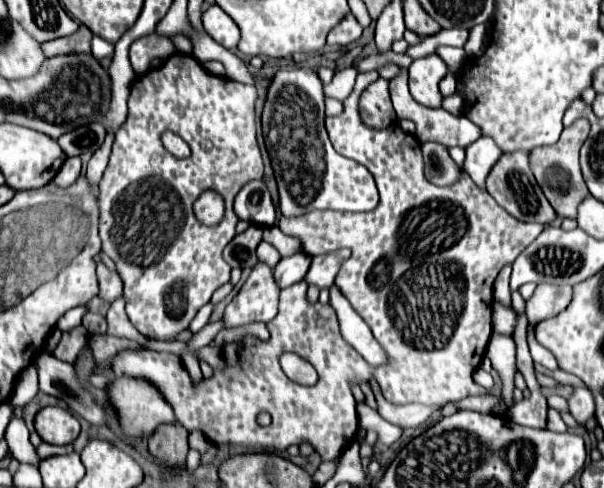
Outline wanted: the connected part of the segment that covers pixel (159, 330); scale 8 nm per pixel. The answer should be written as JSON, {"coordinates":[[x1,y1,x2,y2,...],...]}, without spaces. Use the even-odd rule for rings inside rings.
{"coordinates":[[175,53,169,59,163,61,163,65,139,75,133,81,131,87,131,95,129,95,129,117,125,121,125,125,115,133,115,141,113,141,113,151,111,151,111,159,109,165,105,169,105,175,99,183,99,197,97,197,97,207,99,207,99,237,103,241,103,251,113,259,117,273,121,275,123,283,125,283,125,303,127,303,127,315,129,321,139,329,139,333,143,333,145,337,153,339,153,341,175,341,177,335,185,329,189,329,189,323,193,321,193,317,197,315,197,311,209,303,211,295,215,289,219,289,221,285,225,285,229,281,229,273,231,267,223,261,221,253,223,247,235,237,235,225,237,225,237,215,233,211,233,199,237,195,237,191,253,179,261,179,263,177,263,157,261,157,261,149,257,143,257,125,255,125,255,101,257,101,257,89,253,85,243,85,237,83,233,79,227,77,217,77,211,75,197,59,193,59,193,55,183,55,183,53],[165,131,173,131,175,135,179,135,183,141,189,143,193,155,189,159,177,159,173,155,169,155,169,151,163,147,161,143,161,135],[205,189,215,189,217,193,223,195,225,199,225,219,209,229,205,225,201,225,195,215,193,215,193,201,199,197,199,193,203,193]]}

